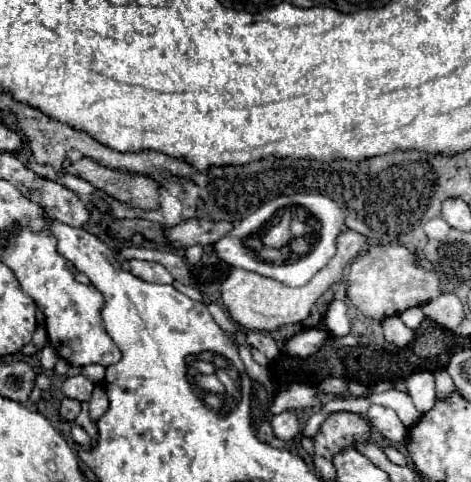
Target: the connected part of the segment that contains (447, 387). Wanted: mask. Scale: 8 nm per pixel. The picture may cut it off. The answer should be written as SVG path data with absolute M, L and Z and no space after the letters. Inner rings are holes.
M437 371L435 383L437 383L437 397L439 399L443 399L443 397L447 397L447 393L455 391L455 385L451 385L451 377L447 371Z

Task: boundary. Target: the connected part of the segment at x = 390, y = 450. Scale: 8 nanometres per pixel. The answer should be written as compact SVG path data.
M387 445L387 447L381 447L381 449L383 449L383 453L387 455L387 459L389 459L391 463L395 463L395 465L407 465L407 457L405 457L397 447Z

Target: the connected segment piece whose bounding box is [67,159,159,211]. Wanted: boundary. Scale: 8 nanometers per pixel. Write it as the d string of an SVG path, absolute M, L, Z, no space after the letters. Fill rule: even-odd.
M83 159L75 165L69 165L67 173L89 181L93 187L105 191L121 203L129 203L147 211L159 207L159 183L151 177L121 175L119 171L111 171L93 163L91 159Z

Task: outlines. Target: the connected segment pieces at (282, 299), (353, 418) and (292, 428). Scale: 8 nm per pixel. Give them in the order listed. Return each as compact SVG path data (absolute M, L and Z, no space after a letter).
M345 229L337 237L337 253L335 253L335 257L307 285L297 287L297 289L289 289L287 285L283 285L283 283L275 281L275 279L263 277L259 273L253 273L253 271L231 269L229 275L227 275L227 279L221 283L221 299L223 299L223 305L229 309L229 315L239 325L243 325L249 331L277 331L283 325L301 323L301 321L305 321L309 317L311 307L315 305L315 301L331 285L343 281L341 271L345 269L345 265L349 265L359 255L359 251L365 247L365 241L367 241L367 237L363 237L359 233L351 233L351 231Z
M333 413L321 425L315 437L315 455L333 459L335 453L349 449L355 441L367 441L371 437L367 423L355 413Z
M284 411L271 420L273 433L277 439L293 441L299 435L299 419L293 411Z

